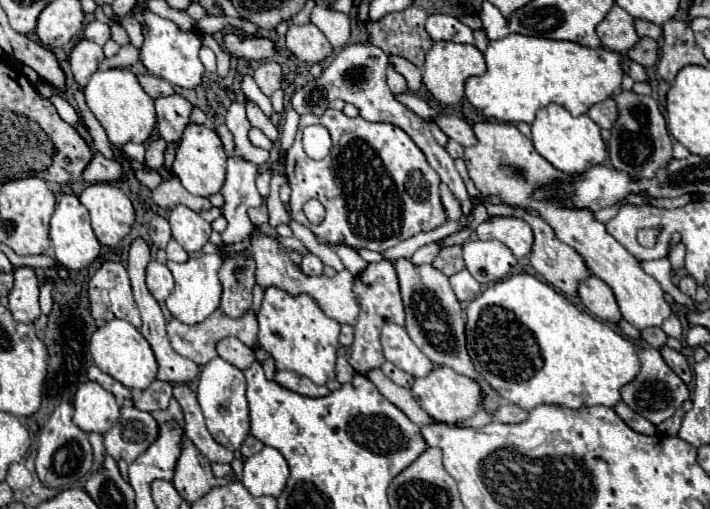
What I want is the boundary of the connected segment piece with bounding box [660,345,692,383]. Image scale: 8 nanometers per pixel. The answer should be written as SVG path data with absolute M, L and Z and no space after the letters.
M664 345L664 347L660 349L660 353L662 353L664 361L668 363L668 367L670 367L684 383L690 383L690 381L692 381L692 373L690 373L688 361L686 361L686 357L684 357L680 351L670 349L668 345Z

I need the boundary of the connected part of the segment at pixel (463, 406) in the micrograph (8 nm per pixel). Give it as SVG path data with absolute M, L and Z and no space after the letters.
M434 367L426 377L414 381L412 393L430 417L444 423L458 423L474 417L480 409L480 399L484 399L480 385L474 379L468 379L466 375L456 375L452 367Z

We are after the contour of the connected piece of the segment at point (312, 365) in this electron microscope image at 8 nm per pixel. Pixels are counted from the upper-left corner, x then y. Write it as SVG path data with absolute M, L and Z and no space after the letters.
M268 287L268 291L264 291L258 323L260 345L276 359L276 369L290 369L316 385L326 385L328 379L336 377L334 365L340 323L328 319L328 315L316 307L316 299L310 295L288 295L288 291L280 291L280 287Z

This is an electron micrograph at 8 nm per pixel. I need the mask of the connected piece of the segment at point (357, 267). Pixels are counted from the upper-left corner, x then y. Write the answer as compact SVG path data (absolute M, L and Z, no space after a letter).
M332 245L332 249L338 253L338 257L342 259L344 267L346 267L352 275L358 275L358 273L362 273L362 271L366 269L368 263L366 263L352 247L336 247L336 245Z

